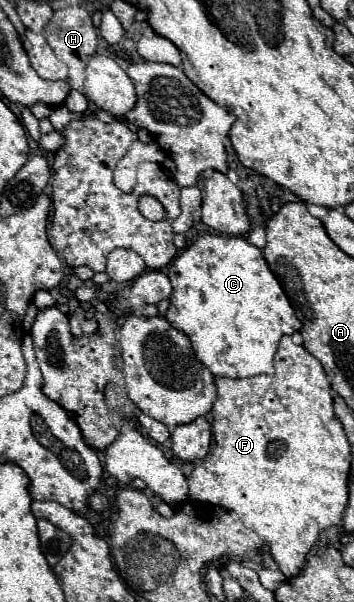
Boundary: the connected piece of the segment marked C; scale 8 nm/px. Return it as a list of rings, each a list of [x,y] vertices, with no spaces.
[[[202,236],[194,246],[182,250],[176,256],[176,260],[172,262],[172,274],[168,268],[168,278],[174,286],[174,292],[170,296],[172,304],[166,312],[166,318],[176,328],[188,334],[198,360],[208,366],[214,376],[246,378],[256,374],[272,374],[272,360],[276,354],[278,340],[284,334],[294,334],[302,330],[302,322],[294,316],[280,282],[270,272],[268,262],[264,260],[264,252],[242,236]]]

